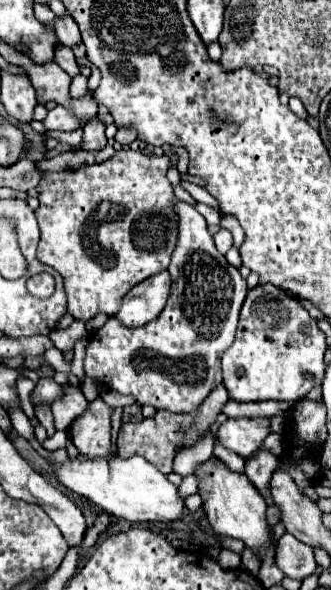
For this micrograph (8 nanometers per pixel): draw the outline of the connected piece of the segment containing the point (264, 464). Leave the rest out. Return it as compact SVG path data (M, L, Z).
M269 451L257 453L247 465L245 465L245 475L249 481L255 485L255 489L261 493L261 497L267 501L267 505L273 505L271 493L269 493L269 481L273 471L277 469L277 457Z

